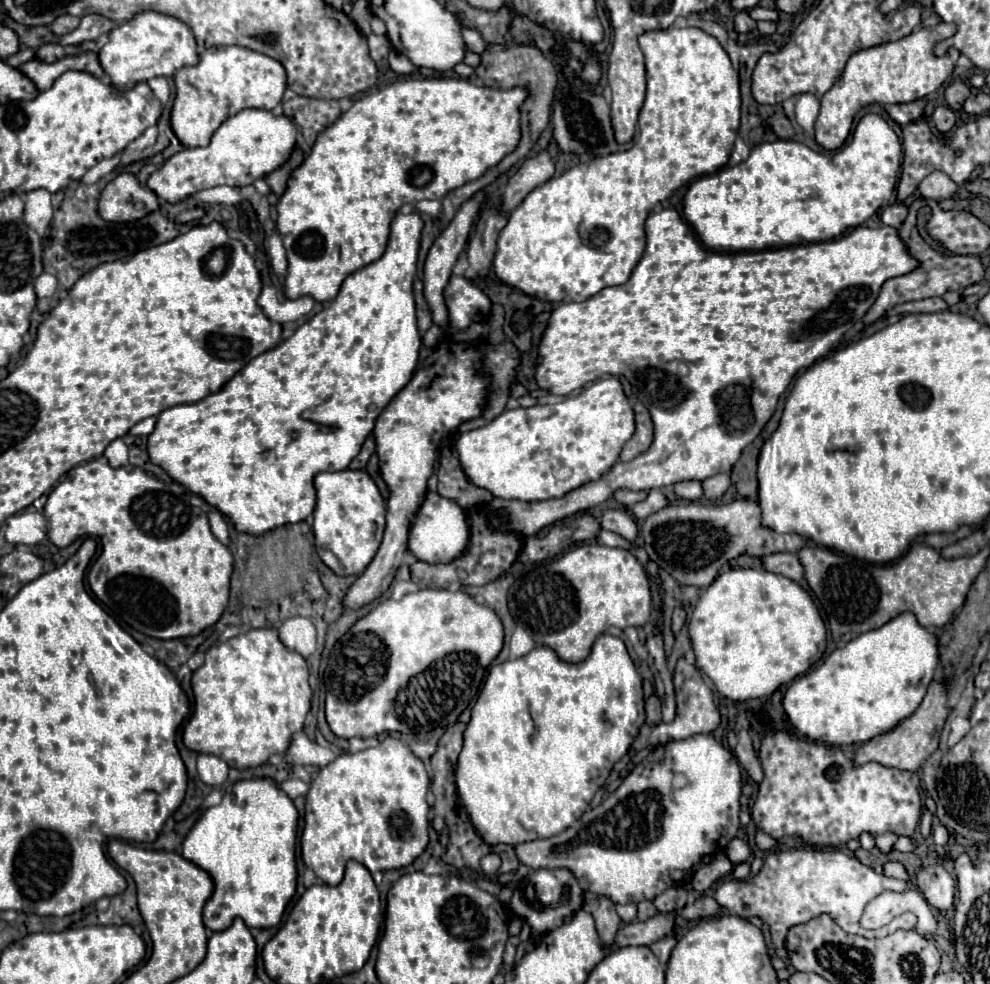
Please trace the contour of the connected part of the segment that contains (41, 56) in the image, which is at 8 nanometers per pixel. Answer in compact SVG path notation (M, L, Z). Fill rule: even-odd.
M44 44L36 50L36 58L42 62L56 62L64 56L74 56L80 52L80 46L60 46L60 44Z

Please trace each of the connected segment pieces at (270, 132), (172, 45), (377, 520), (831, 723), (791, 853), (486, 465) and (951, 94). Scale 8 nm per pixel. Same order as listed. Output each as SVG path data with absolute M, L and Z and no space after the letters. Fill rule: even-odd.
M240 110L236 116L228 118L212 136L210 144L204 148L184 148L166 160L150 178L148 188L170 204L182 202L184 198L214 186L248 186L258 178L268 176L272 170L280 168L292 154L296 146L296 124L282 116L276 118L268 110Z
M140 12L108 34L108 42L98 52L98 60L110 76L112 86L126 92L138 82L146 82L156 76L170 78L178 68L198 64L198 52L196 40L186 24L158 12Z
M364 470L322 472L314 478L316 508L314 508L314 538L322 562L338 576L358 576L374 558L384 526L386 508L378 486Z
M902 612L882 628L864 632L858 638L850 640L844 648L834 650L818 668L798 676L788 686L782 706L792 726L800 734L816 742L824 742L830 746L864 744L872 740L872 736L890 732L900 720L908 718L918 708L918 704L926 694L928 684L934 680L936 668L938 668L936 636L930 634L926 628L922 628L912 612Z
M776 850L770 852L768 858L764 860L762 870L746 880L726 880L724 884L718 886L714 898L722 908L728 908L728 912L738 914L742 918L750 918L750 916L760 916L772 930L772 942L776 944L776 948L784 948L786 942L786 934L792 926L798 924L806 924L808 920L812 920L814 916L820 916L824 912L830 914L830 918L838 924L844 926L846 932L850 934L860 934L866 938L882 938L888 936L896 930L912 930L916 926L916 916L912 912L904 912L900 916L896 916L890 924L878 928L878 930L864 930L860 926L860 916L866 908L866 904L876 898L878 894L882 894L884 890L906 890L908 884L904 880L896 880L896 878L888 878L884 874L876 874L870 866L864 866L856 856L848 856L844 852L820 852L820 850Z
M604 378L588 388L584 388L578 396L566 398L554 406L530 406L530 408L514 408L504 410L490 424L460 434L456 442L458 458L464 474L478 488L486 488L492 496L504 500L548 500L560 498L570 490L582 486L584 482L598 480L604 472L608 472L616 462L622 446L634 434L634 412L624 396L622 384L618 378Z
M956 80L956 82L952 82L950 86L946 86L944 96L946 96L948 106L950 106L954 112L960 112L962 106L964 106L964 102L966 102L966 98L970 96L970 88L968 88L964 82Z

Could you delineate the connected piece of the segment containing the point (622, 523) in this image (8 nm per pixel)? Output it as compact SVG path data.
M604 510L600 516L600 524L604 530L616 532L622 538L634 542L636 540L636 522L632 520L632 516L624 510Z

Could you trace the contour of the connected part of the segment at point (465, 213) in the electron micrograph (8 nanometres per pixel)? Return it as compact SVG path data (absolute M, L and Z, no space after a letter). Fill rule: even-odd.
M478 192L474 198L470 198L468 202L462 204L462 208L456 212L456 216L452 218L452 222L446 226L446 230L436 238L436 242L432 244L430 252L428 252L428 258L426 258L426 266L424 266L424 296L426 296L426 302L432 310L432 318L434 318L434 324L438 324L442 330L448 328L448 310L446 310L446 304L444 304L444 286L448 284L448 278L452 274L452 268L460 256L460 252L464 250L466 246L466 240L468 240L468 234L470 234L470 228L472 228L472 222L480 210L480 204L484 202L484 194Z

